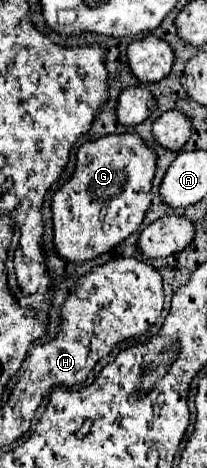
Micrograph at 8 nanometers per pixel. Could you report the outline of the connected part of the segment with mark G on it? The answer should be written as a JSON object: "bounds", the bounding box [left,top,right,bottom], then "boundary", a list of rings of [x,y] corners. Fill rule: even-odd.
{"bounds":[51,133,155,263],"boundary":[[[135,133],[85,141],[77,149],[75,173],[55,191],[51,201],[55,253],[69,263],[85,263],[111,251],[137,231],[151,203],[149,191],[155,175],[155,159],[155,151]]]}

